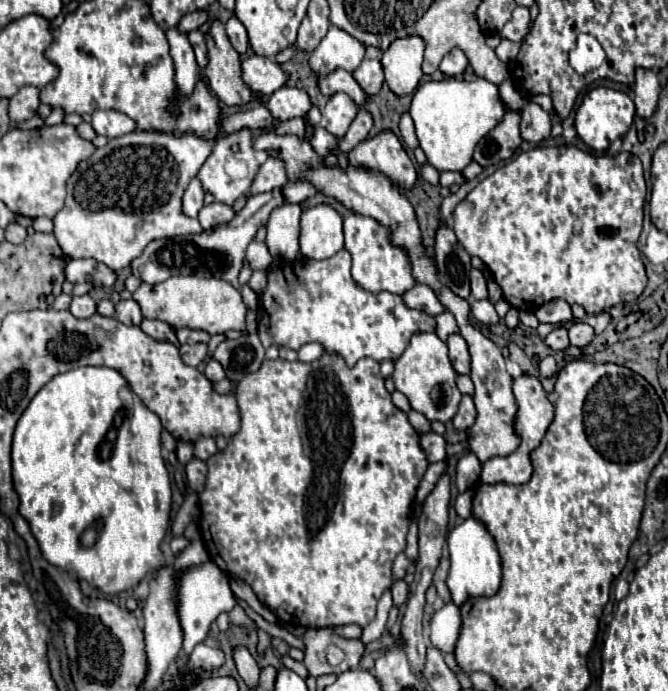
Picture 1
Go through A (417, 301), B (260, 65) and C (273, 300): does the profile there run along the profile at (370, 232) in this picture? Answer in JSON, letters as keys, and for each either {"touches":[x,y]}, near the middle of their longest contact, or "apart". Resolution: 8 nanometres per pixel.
{"A":{"touches":[410,288]},"B":"apart","C":{"touches":[361,286]}}

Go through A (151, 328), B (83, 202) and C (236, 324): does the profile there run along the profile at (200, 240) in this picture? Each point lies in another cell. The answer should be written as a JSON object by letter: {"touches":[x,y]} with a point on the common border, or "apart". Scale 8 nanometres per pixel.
{"A":"apart","B":{"touches":[160,238]},"C":{"touches":[195,276]}}

